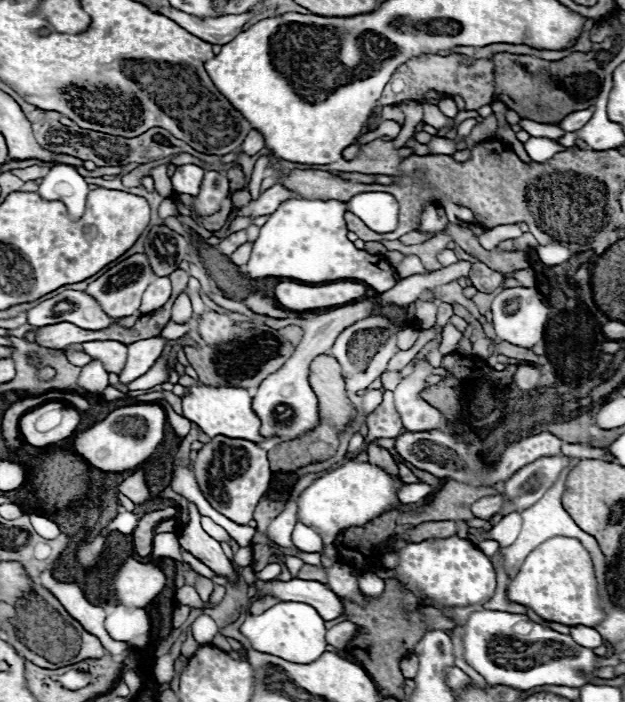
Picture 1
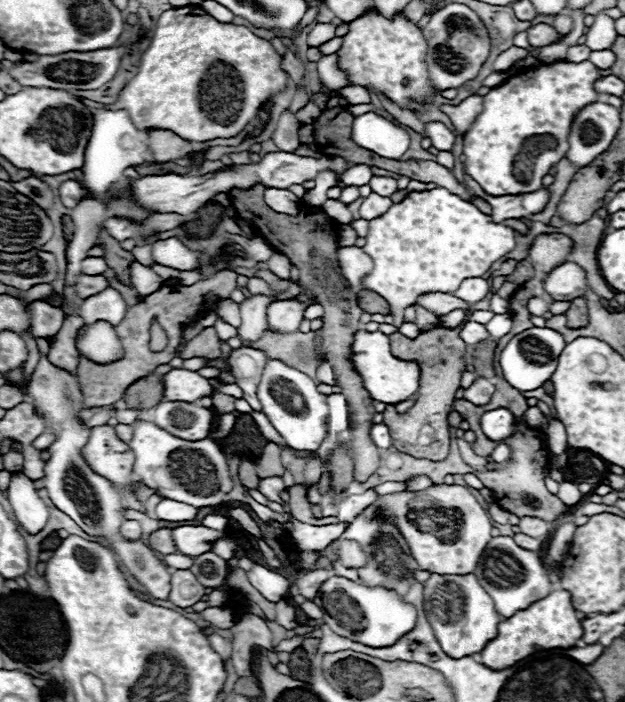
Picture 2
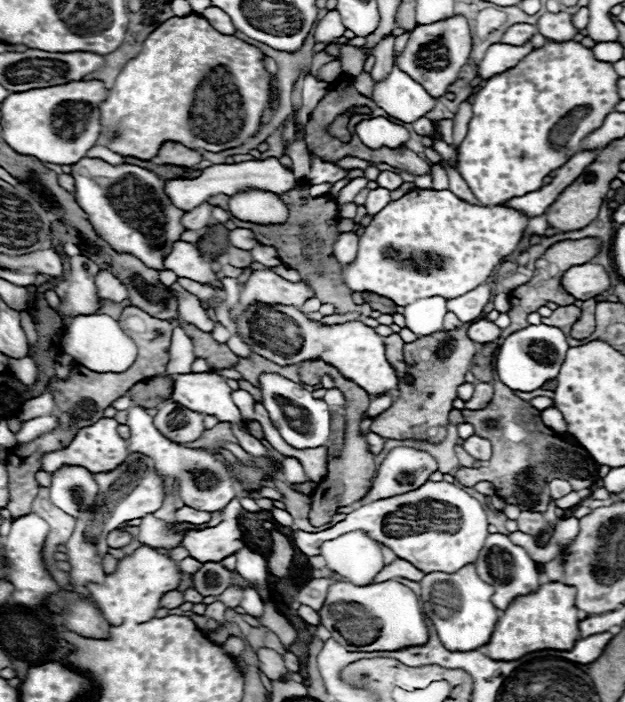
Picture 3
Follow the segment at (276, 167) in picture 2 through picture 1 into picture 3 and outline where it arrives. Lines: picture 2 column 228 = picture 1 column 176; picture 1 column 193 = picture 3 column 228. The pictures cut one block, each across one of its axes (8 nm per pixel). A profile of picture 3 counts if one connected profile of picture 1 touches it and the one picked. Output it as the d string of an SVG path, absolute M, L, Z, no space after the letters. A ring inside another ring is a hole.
M270 156L266 160L248 160L248 162L240 162L240 164L214 164L206 170L202 170L202 174L198 178L166 180L164 192L168 192L168 198L172 200L172 204L176 204L176 208L180 208L184 212L192 212L194 208L208 202L216 194L234 196L236 192L244 192L244 188L260 188L266 192L284 194L288 190L292 190L296 184L298 184L298 180L296 180L294 172L288 170L286 166L282 166L278 158Z

